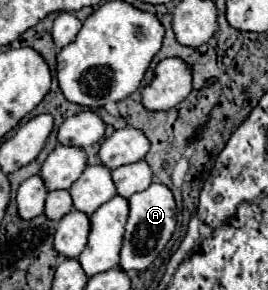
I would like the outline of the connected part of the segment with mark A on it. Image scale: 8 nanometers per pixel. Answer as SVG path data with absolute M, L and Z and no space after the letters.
M152 182L150 188L130 196L130 216L120 254L120 268L126 272L146 270L154 262L154 258L162 252L162 248L168 244L174 228L176 228L176 202L168 186Z

